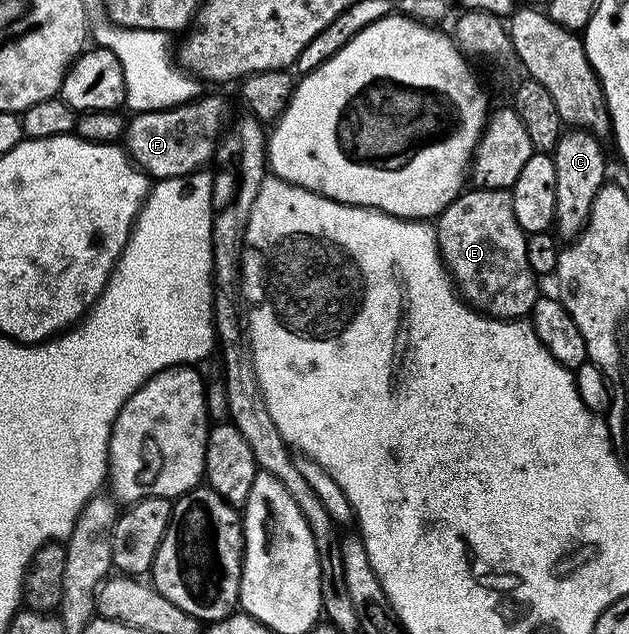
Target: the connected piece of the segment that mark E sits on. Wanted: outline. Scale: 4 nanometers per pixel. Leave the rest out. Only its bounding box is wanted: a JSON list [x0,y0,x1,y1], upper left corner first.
[436,188,539,320]

